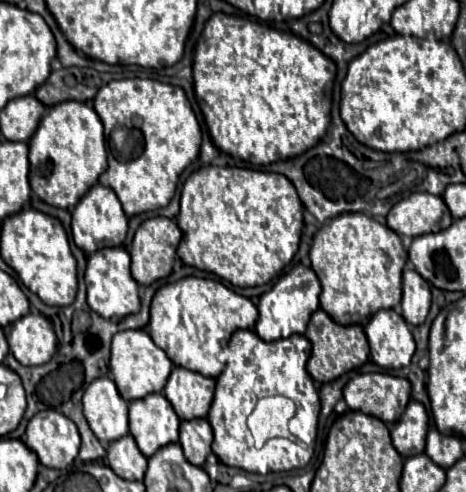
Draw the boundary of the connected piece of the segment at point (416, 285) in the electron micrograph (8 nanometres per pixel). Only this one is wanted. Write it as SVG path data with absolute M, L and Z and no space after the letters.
M415 270L403 272L403 300L401 314L411 324L423 324L431 306L431 290L425 278L421 278Z

